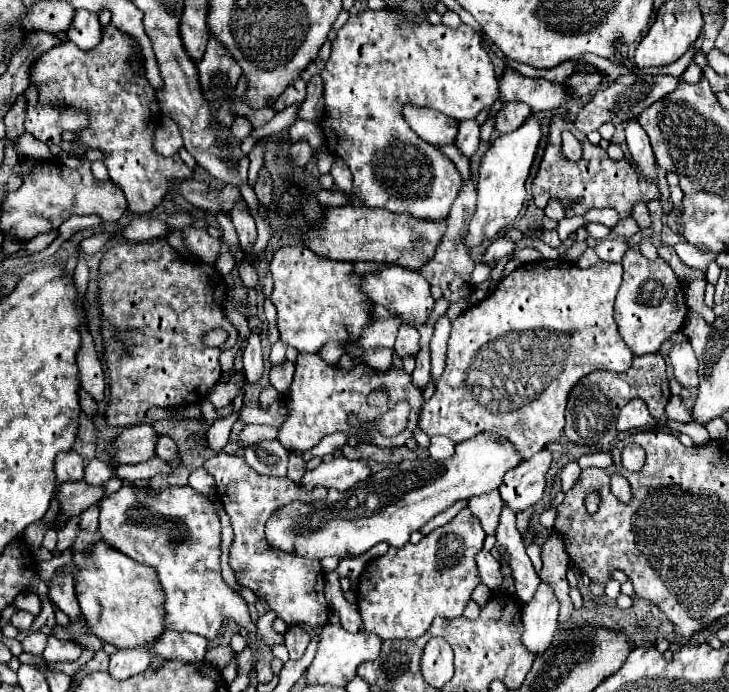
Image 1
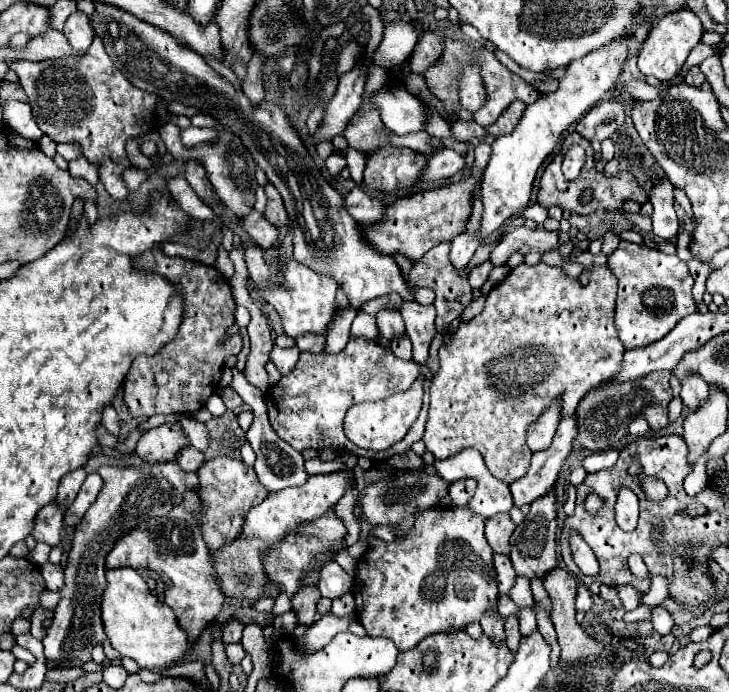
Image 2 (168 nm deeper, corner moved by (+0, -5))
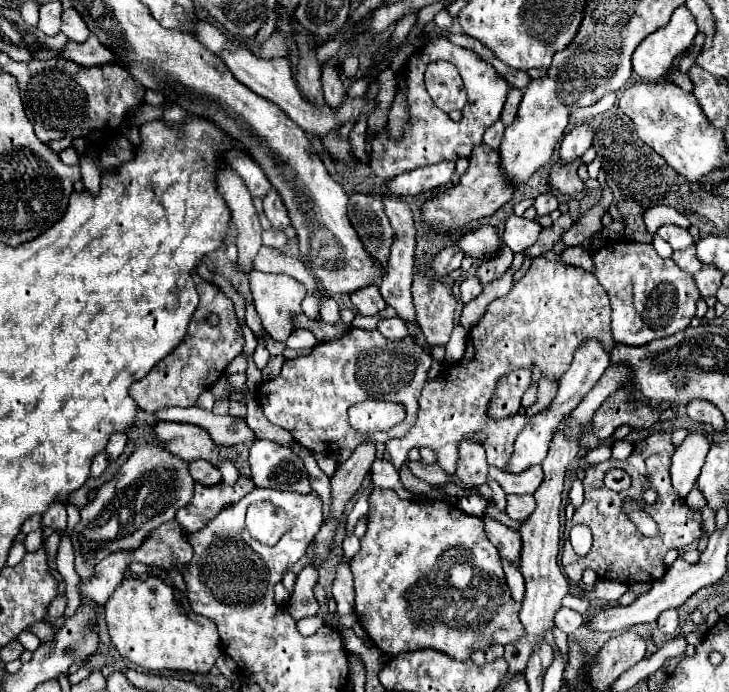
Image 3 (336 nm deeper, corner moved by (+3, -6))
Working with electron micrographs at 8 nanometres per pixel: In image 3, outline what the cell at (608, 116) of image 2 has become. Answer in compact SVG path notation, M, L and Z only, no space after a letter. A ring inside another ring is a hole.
M586 122L576 124L564 136L564 140L560 144L560 158L562 158L562 162L570 162L570 160L580 158L592 146L592 140L594 140L594 128L590 128Z

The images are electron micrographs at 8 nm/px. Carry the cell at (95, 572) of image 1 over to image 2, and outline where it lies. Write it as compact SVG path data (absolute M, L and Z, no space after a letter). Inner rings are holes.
M107 569L107 589L103 593L101 611L111 647L119 655L135 659L141 669L165 669L183 659L193 647L185 631L181 631L173 609L151 593L149 585L135 569Z

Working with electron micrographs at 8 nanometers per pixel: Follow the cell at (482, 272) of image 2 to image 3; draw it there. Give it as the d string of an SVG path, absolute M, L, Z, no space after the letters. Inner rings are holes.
M470 274L470 276L466 276L466 278L462 280L462 284L460 284L460 294L462 294L462 300L464 300L464 302L470 302L470 300L476 298L480 292L482 292L482 284L480 284L478 276Z

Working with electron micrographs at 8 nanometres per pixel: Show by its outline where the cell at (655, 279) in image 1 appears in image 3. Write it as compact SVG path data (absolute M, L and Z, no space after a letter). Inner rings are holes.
M612 240L598 252L594 252L596 262L596 278L606 288L612 304L612 334L618 344L626 346L644 346L652 340L660 340L672 336L686 328L696 314L696 302L700 300L700 292L696 288L694 276L684 272L674 260L660 258L652 244L638 244L638 242L622 242Z

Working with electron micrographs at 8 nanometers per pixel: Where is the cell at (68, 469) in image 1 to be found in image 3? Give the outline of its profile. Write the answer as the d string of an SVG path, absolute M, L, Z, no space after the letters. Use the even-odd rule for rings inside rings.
M66 500L64 502L52 502L50 508L42 514L44 528L58 528L64 530L66 526Z

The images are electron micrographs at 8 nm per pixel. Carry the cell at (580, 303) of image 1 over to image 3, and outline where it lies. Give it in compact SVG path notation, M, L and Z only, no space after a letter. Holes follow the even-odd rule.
M534 258L530 270L514 288L506 296L490 302L480 322L472 326L462 360L444 364L440 374L426 384L420 396L418 426L414 426L414 432L386 444L392 464L400 468L412 448L426 446L436 452L438 466L454 476L460 440L470 438L472 434L484 434L482 444L488 454L488 466L504 472L514 452L514 440L530 418L519 413L504 420L490 418L488 406L494 388L502 378L520 368L538 368L548 380L562 378L572 364L574 352L586 340L598 340L608 354L616 344L610 328L610 302L606 290L594 274L588 274L582 268Z

